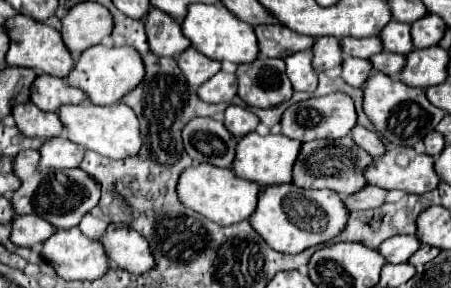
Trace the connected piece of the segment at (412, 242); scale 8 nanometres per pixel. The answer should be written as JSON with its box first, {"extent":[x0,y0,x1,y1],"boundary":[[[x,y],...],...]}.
{"extent":[379,235,421,263],"boundary":[[[395,235],[381,243],[379,253],[387,259],[387,263],[407,263],[419,247],[421,241],[415,235]]]}

